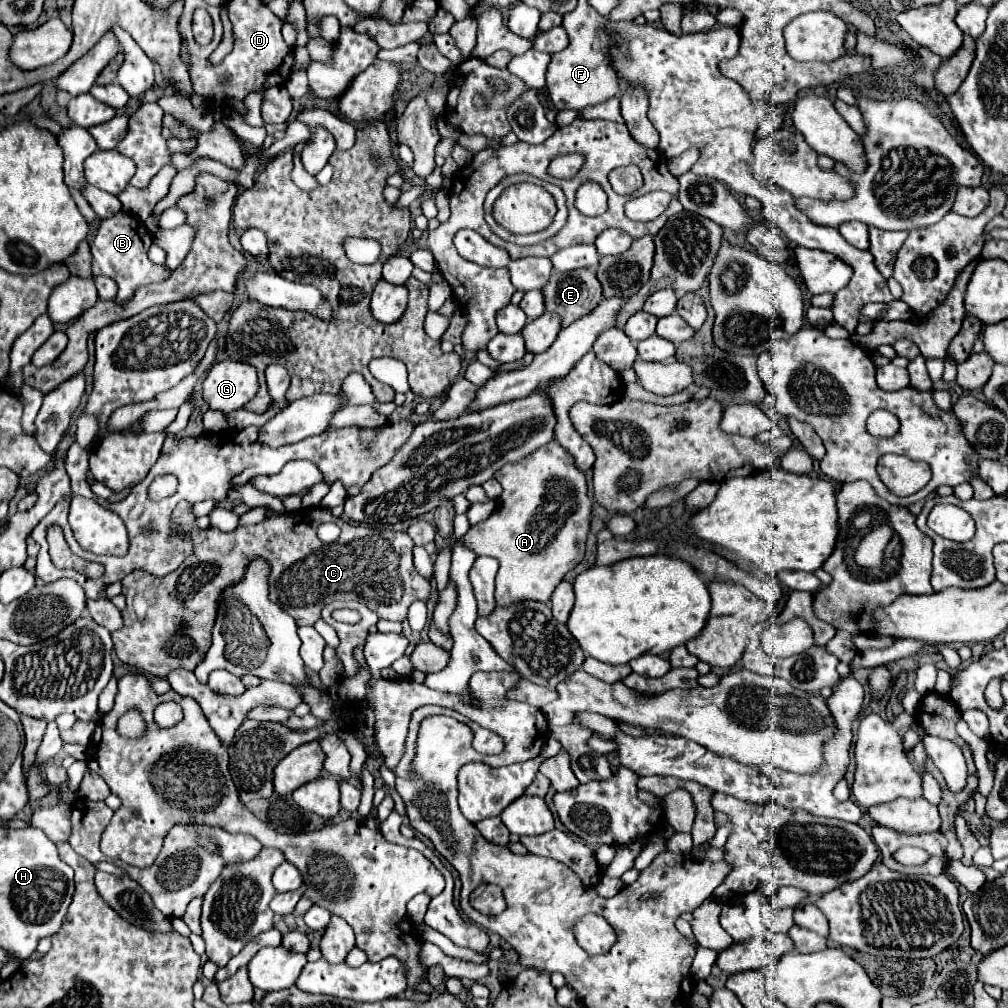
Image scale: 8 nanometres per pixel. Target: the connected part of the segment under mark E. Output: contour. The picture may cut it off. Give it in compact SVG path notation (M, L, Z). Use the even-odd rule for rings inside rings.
M589 268L565 274L553 270L541 292L545 298L545 310L559 314L563 328L589 314L601 302L599 280Z

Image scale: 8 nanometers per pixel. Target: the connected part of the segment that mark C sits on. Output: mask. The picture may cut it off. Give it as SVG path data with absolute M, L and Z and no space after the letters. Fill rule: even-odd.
M182 501L172 514L173 528L179 528L183 534L195 538L195 554L179 566L167 578L151 578L137 570L123 578L123 596L127 600L127 608L123 610L125 626L111 634L113 648L117 658L123 664L129 664L145 674L153 674L165 678L175 668L195 670L195 666L205 658L211 646L211 628L215 622L215 606L223 586L237 582L243 576L247 558L263 556L269 560L273 572L269 578L269 596L277 602L289 616L295 618L297 624L315 624L321 608L333 600L357 600L377 612L379 618L403 622L407 618L407 608L415 600L429 598L429 582L415 570L413 566L413 542L405 532L395 530L375 530L367 526L355 526L345 518L335 518L325 508L301 508L289 514L275 514L267 510L267 520L261 524L237 528L233 532L221 532L219 528L199 528L196 516L191 512L192 504ZM323 522L335 522L341 528L341 536L333 544L325 544L317 538L317 526Z

